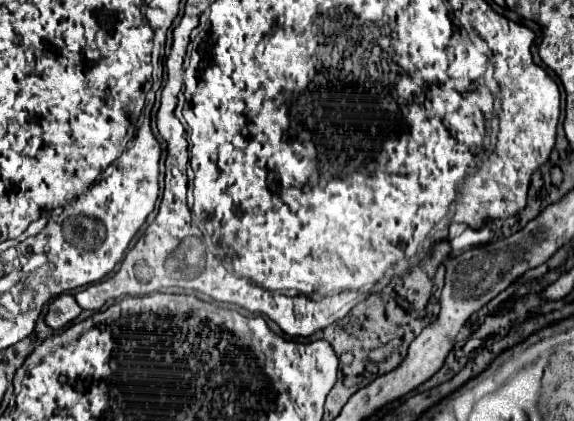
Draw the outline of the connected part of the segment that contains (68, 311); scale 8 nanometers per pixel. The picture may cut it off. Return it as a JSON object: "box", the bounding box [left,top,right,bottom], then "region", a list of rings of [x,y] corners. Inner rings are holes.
{"box":[46,293,82,329],"region":[[[64,293],[60,297],[56,297],[50,307],[48,307],[48,315],[46,315],[46,323],[52,329],[62,329],[66,327],[70,321],[74,321],[78,315],[82,313],[82,307],[76,303],[72,293]]]}

